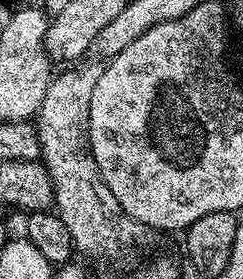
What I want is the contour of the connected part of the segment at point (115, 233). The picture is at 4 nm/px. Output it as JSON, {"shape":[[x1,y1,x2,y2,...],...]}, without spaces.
{"shape":[[84,65,66,68,69,69,66,73,58,77,56,74,50,80,41,111,35,118,41,148,40,162,51,175,55,212,67,227,74,246,93,257,113,257,117,249,133,249,136,245,147,244,155,233,149,226,127,215,127,211,119,207,119,199,111,195,111,187,103,183,103,175,89,146,91,94,95,92,102,66]]}

